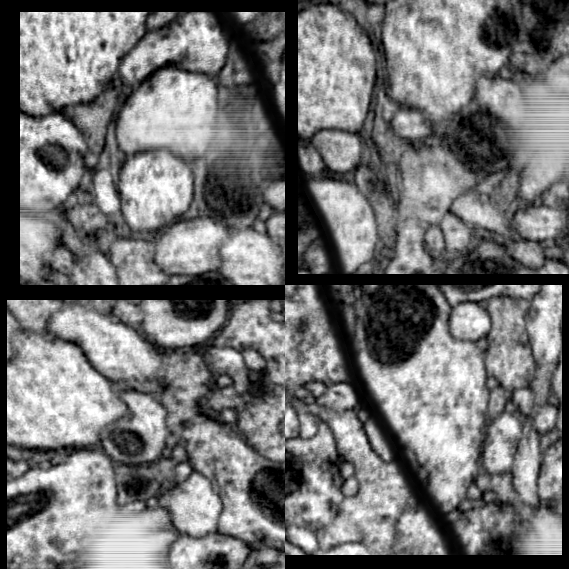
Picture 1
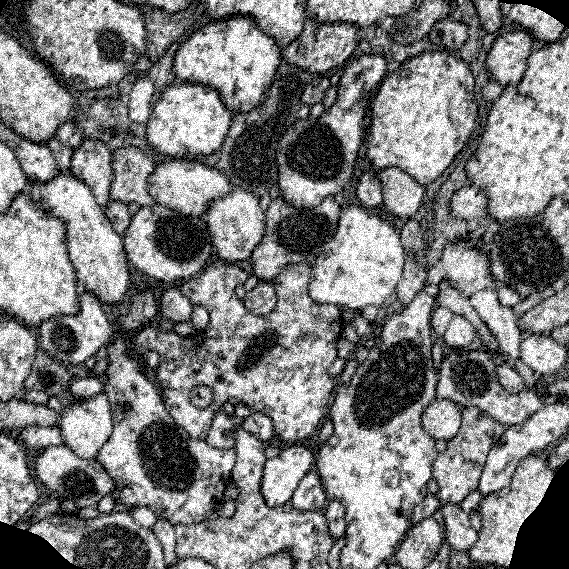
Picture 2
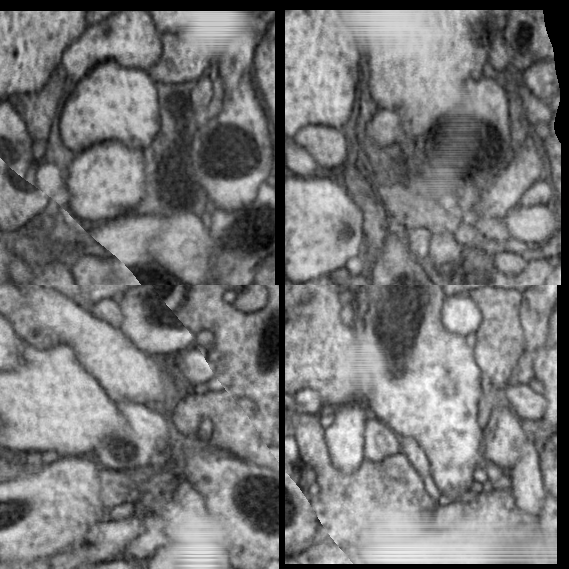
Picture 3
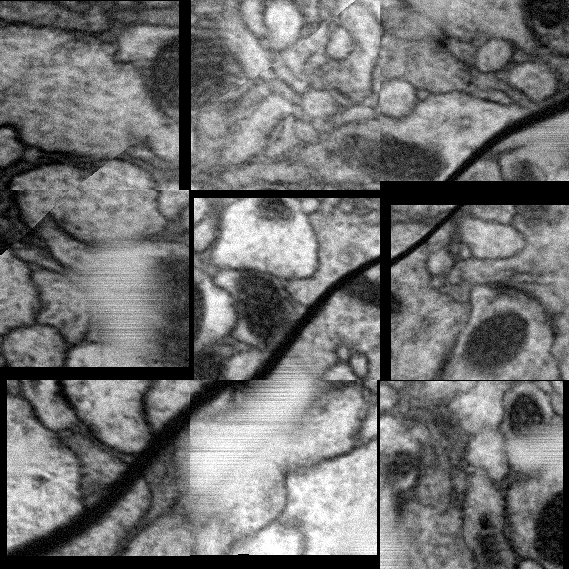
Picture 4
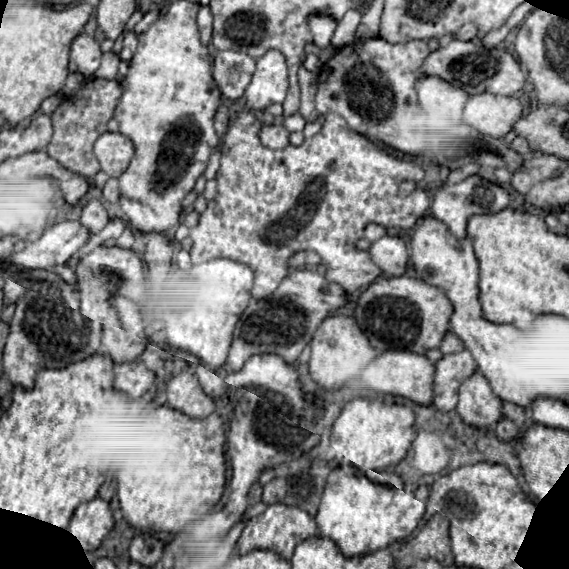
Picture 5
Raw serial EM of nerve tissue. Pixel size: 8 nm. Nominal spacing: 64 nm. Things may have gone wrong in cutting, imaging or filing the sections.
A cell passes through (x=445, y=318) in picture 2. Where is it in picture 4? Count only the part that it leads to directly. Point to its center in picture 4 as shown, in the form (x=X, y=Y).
(x=306, y=131)

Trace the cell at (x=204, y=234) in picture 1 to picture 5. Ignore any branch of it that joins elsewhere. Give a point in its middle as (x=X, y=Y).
(x=410, y=374)

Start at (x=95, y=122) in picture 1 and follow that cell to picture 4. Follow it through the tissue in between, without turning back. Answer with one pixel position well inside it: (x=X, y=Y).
(x=99, y=467)

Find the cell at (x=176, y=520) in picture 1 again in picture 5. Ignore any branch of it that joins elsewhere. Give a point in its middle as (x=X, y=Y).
(x=443, y=100)

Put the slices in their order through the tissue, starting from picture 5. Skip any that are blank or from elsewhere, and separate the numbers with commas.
5, 4, 3, 2, 1

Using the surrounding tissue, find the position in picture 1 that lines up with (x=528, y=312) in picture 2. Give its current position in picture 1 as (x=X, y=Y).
(x=510, y=194)

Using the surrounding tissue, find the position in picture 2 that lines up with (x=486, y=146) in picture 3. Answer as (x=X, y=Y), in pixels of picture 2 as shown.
(x=543, y=268)

